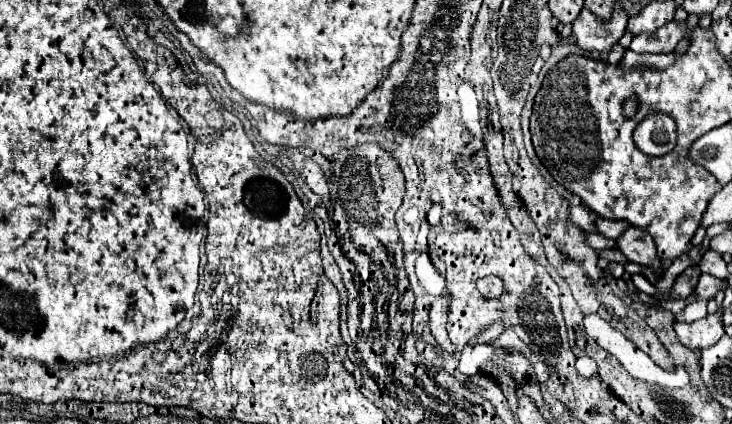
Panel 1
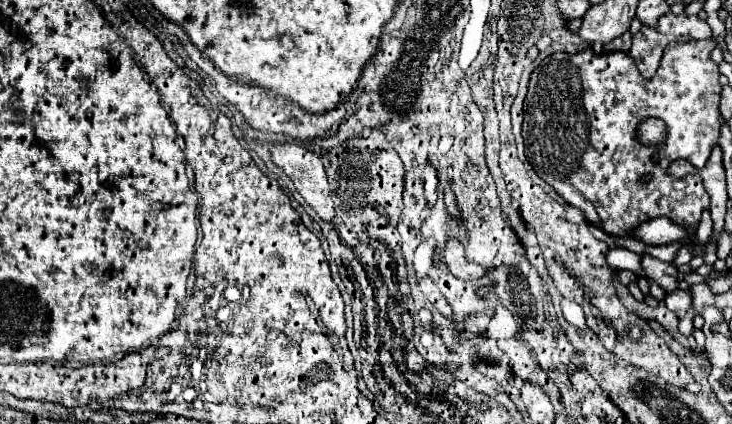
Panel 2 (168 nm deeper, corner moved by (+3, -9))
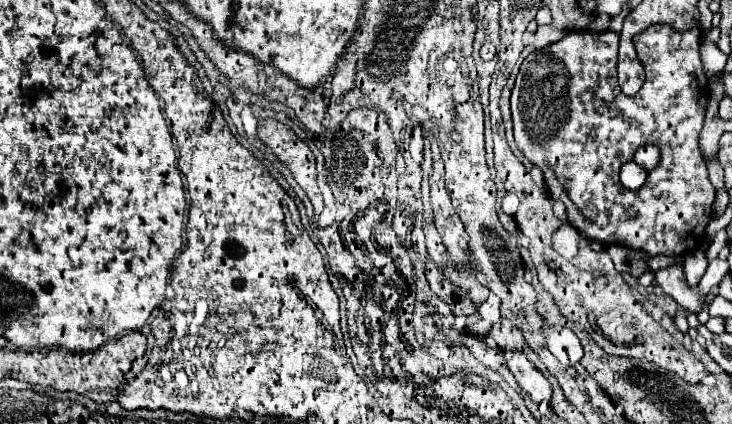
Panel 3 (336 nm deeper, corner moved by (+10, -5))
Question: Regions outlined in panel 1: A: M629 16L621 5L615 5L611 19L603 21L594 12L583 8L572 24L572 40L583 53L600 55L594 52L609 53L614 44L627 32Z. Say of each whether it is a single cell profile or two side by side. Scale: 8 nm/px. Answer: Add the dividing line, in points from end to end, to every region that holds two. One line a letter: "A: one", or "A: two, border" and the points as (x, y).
A: one

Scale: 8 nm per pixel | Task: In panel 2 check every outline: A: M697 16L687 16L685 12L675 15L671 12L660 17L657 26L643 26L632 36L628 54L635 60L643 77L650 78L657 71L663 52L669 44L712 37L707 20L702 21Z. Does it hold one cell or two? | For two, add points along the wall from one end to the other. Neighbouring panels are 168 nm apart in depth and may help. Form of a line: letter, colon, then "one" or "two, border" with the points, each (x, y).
A: one

